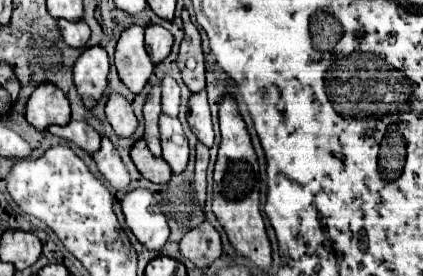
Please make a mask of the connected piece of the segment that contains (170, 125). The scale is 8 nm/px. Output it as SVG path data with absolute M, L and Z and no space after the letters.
M162 114L160 138L162 138L162 158L170 164L174 174L184 172L188 164L188 140L184 136L180 120L168 114Z

